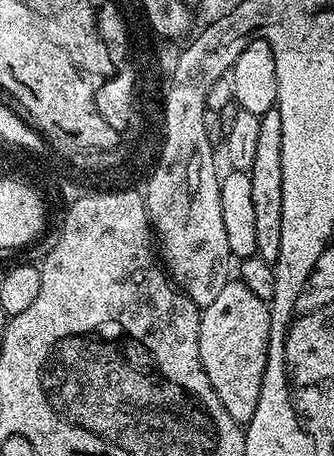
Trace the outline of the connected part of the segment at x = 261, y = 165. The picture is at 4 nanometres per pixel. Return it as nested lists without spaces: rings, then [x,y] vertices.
[[[279,107],[266,110],[260,117],[258,142],[254,145],[254,166],[248,169],[254,218],[256,220],[256,256],[275,265],[282,250],[282,226],[284,225],[284,191],[282,190],[282,114]]]

